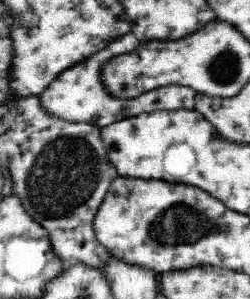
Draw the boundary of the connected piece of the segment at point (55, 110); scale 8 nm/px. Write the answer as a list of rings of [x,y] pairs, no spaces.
[[[132,31],[125,33],[125,35],[119,36],[86,60],[76,63],[70,69],[65,69],[57,77],[54,77],[53,81],[40,93],[41,104],[57,117],[69,121],[86,121],[100,128],[145,113],[171,112],[178,109],[195,110],[199,93],[189,86],[166,85],[143,92],[132,98],[117,98],[105,85],[105,65],[108,65],[109,62],[120,55],[131,53],[139,42]]]

